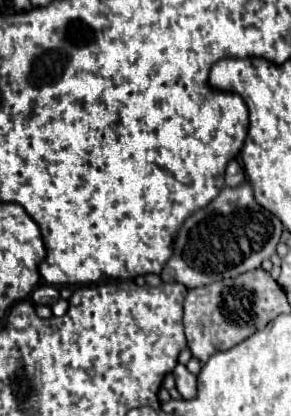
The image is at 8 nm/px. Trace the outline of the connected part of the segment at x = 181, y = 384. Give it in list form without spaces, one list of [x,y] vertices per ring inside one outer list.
[[[183,364],[175,366],[173,376],[175,376],[175,384],[177,384],[177,390],[179,390],[181,398],[183,400],[193,400],[197,396],[197,378]]]

